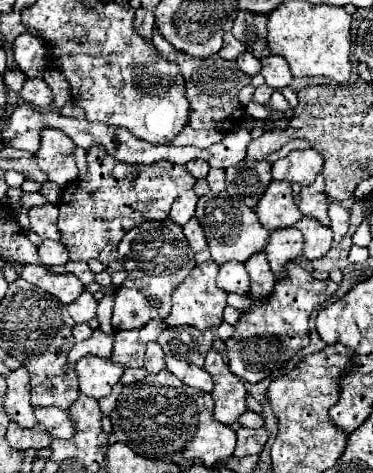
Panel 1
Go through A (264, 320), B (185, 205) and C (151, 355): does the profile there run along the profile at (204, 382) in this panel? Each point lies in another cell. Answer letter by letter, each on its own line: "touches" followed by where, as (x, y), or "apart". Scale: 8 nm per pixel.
A: apart
B: apart
C: touches (164, 361)

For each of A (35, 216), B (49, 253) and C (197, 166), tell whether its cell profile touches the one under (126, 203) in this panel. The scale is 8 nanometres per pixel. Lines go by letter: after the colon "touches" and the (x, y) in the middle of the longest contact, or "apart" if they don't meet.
A: touches (57, 223)
B: touches (65, 248)
C: touches (188, 172)

